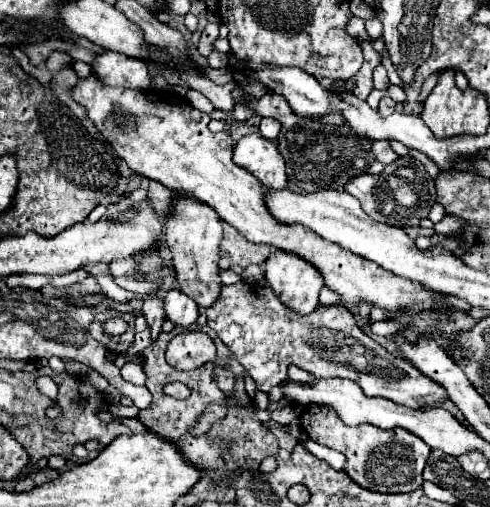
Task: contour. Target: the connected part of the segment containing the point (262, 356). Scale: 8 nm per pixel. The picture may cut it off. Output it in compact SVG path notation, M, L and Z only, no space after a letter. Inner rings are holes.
M238 281L234 285L222 285L220 297L212 307L204 309L204 313L208 317L208 327L212 327L230 347L234 357L264 393L288 377L288 365L298 365L316 377L350 379L358 383L366 395L386 397L410 409L434 407L436 403L446 403L450 399L444 387L438 387L412 363L372 341L344 303L318 307L310 315L298 315L282 305L272 289Z

